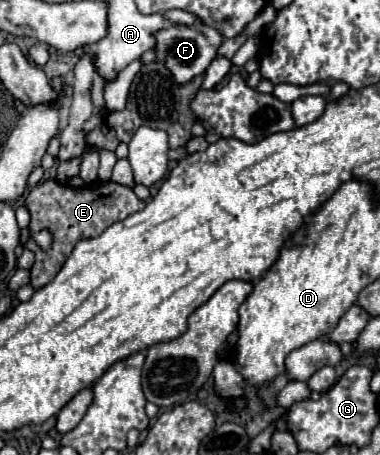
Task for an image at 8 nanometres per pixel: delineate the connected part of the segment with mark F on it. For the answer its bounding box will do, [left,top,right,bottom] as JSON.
[155,24,223,86]

